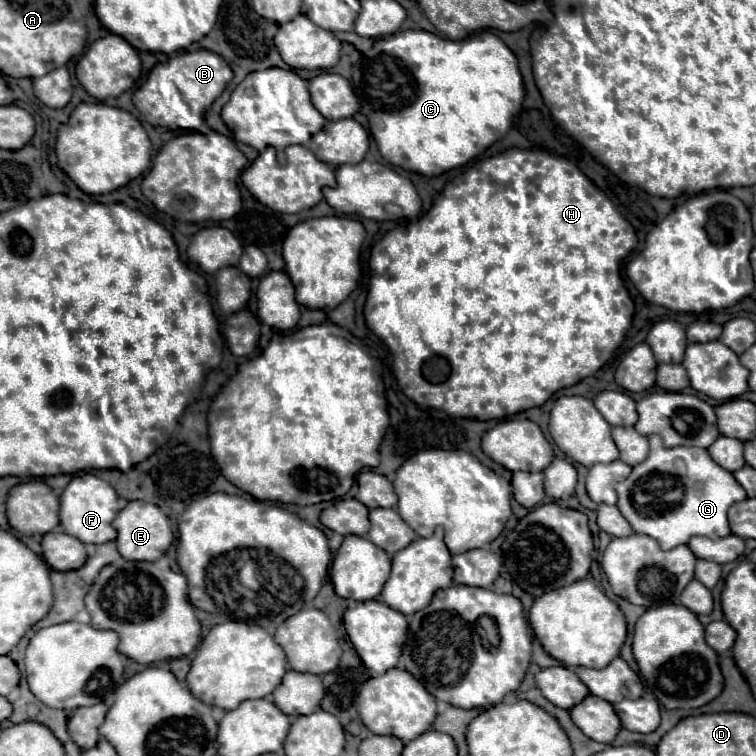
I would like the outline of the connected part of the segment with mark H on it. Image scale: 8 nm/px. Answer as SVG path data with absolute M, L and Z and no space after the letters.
M508 149L478 161L460 177L450 181L432 211L408 229L388 231L374 247L370 257L370 291L364 307L364 319L392 353L392 369L398 387L406 397L422 407L440 409L452 417L464 419L502 419L532 407L544 405L558 389L576 385L580 379L594 375L620 347L634 313L634 305L624 287L622 266L630 251L636 247L634 227L618 213L612 200L598 189L582 171L564 157L541 150Z

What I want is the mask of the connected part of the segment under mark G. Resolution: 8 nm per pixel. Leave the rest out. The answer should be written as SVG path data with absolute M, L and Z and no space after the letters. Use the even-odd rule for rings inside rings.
M650 435L648 441L650 441L648 459L638 463L632 469L632 473L616 485L618 509L628 519L632 529L640 535L650 535L652 539L656 539L660 549L664 549L664 551L678 547L678 545L684 545L684 543L688 543L690 537L696 537L696 535L704 535L704 537L710 537L710 539L718 539L718 537L728 535L730 533L728 509L730 509L732 503L746 499L744 489L740 487L740 483L736 483L734 475L730 471L724 471L724 467L720 467L716 461L712 461L712 457L708 455L706 449L700 449L700 447L666 449L662 445L660 435ZM650 473L670 473L674 477L680 477L680 481L684 485L682 501L676 507L672 507L670 511L658 513L656 517L640 515L636 511L636 507L632 505L632 497L630 497L634 483L642 477L648 477Z

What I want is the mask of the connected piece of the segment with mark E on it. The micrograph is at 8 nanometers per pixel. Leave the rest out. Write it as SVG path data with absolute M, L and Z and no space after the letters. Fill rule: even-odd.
M130 501L112 521L112 525L118 529L118 553L128 561L156 561L166 553L174 539L170 519L160 511L160 507L144 501Z

